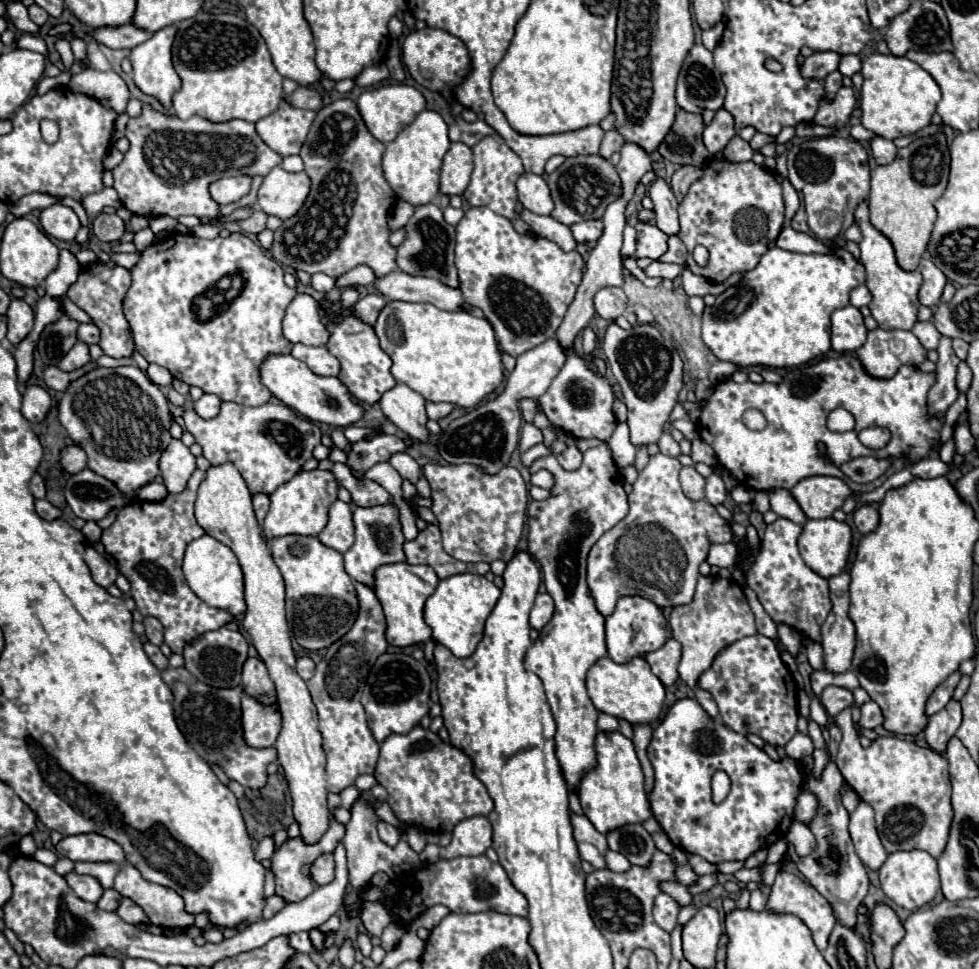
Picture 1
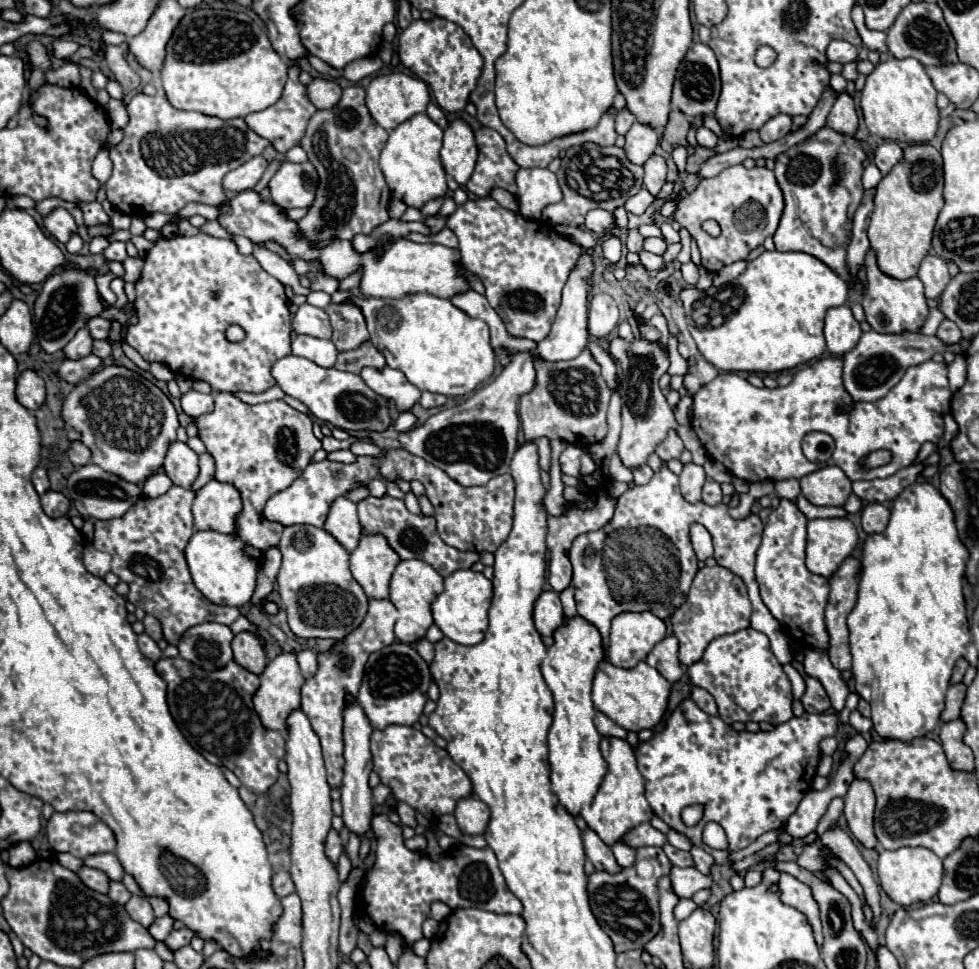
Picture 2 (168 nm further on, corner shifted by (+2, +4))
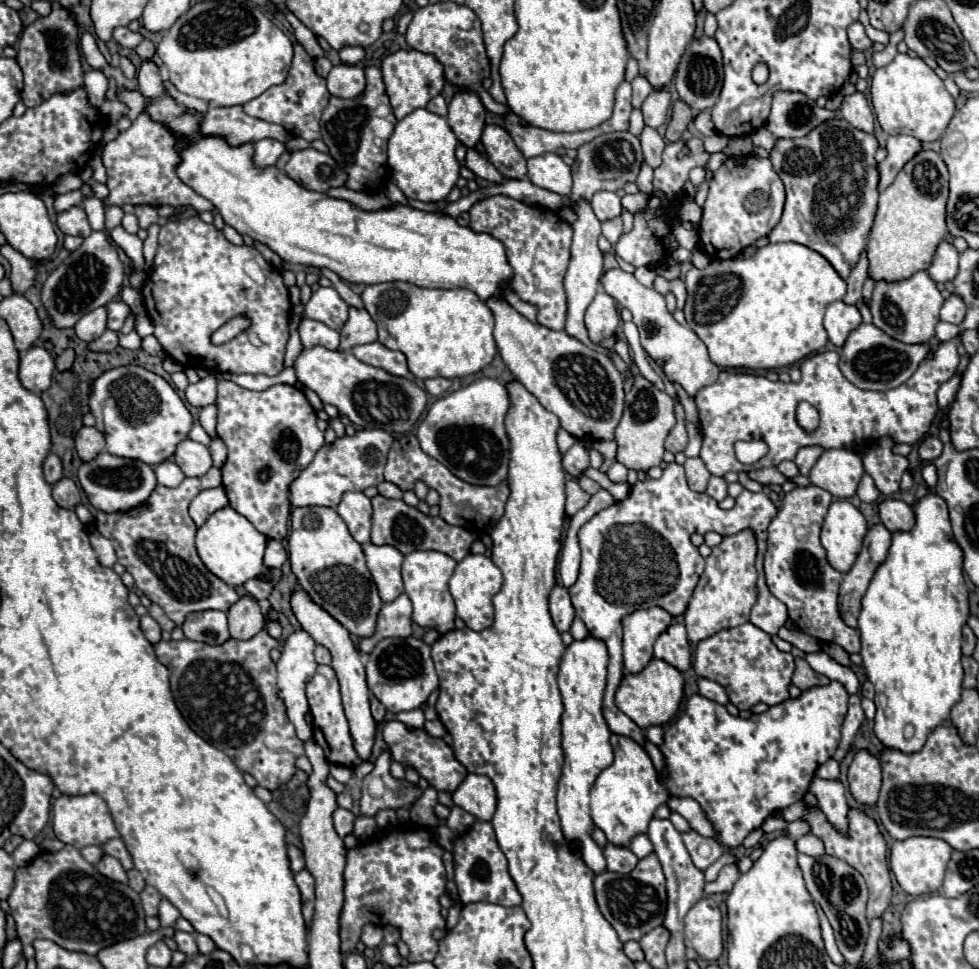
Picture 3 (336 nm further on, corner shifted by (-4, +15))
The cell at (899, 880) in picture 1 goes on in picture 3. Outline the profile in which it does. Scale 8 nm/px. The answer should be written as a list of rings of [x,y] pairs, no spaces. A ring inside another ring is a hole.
[[[908,837],[904,841],[894,841],[890,849],[890,869],[896,875],[900,887],[910,895],[934,893],[942,887],[946,865],[950,861],[952,847],[942,839],[932,837]]]

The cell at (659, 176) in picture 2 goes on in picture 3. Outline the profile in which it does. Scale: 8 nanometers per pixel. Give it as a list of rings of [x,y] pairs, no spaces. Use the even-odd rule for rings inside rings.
[[[644,127],[642,135],[640,135],[640,143],[642,143],[642,151],[644,151],[644,159],[650,167],[658,167],[662,163],[662,149],[666,147],[664,139],[658,135],[656,129],[652,127]]]

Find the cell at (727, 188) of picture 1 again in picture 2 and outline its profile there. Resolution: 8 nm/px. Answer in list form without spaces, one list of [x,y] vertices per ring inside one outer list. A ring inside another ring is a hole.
[[[738,164],[738,166],[730,166],[730,168],[722,170],[722,172],[720,172],[718,176],[714,176],[714,178],[704,178],[704,180],[700,180],[700,184],[694,188],[694,192],[686,194],[686,196],[680,200],[680,204],[678,204],[676,212],[674,212],[674,220],[676,220],[682,228],[686,228],[686,230],[690,232],[690,236],[696,240],[698,250],[700,250],[700,256],[702,256],[702,258],[700,258],[702,266],[704,266],[708,272],[718,272],[718,270],[722,270],[722,268],[728,266],[728,264],[734,264],[734,262],[738,262],[738,260],[744,260],[744,258],[750,254],[750,250],[758,248],[758,246],[766,240],[766,236],[774,234],[776,228],[778,228],[778,222],[780,222],[782,210],[784,210],[784,196],[782,196],[782,190],[780,190],[780,186],[778,186],[778,182],[776,182],[776,178],[774,178],[774,172],[768,170],[768,168],[758,168],[758,166],[754,166],[754,168],[748,170],[748,168],[744,168],[742,164]],[[706,220],[716,220],[716,222],[720,224],[722,234],[720,234],[718,238],[710,238],[710,236],[702,230],[702,224],[704,224]]]

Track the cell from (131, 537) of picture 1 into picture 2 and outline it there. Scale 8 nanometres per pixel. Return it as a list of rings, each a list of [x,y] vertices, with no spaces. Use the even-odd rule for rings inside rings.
[[[172,486],[158,498],[142,496],[120,518],[94,522],[94,546],[102,552],[110,552],[112,572],[130,586],[126,596],[128,602],[140,606],[146,614],[152,614],[160,620],[168,644],[178,644],[180,636],[196,624],[220,622],[230,626],[240,616],[238,608],[212,604],[192,584],[184,560],[184,546],[194,534],[194,518],[190,510],[192,500],[194,492]]]

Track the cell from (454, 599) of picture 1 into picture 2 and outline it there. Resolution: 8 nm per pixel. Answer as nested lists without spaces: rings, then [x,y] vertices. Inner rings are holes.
[[[456,570],[444,578],[444,592],[432,602],[434,624],[442,634],[458,644],[474,646],[482,642],[488,630],[488,608],[492,600],[492,582],[474,570]]]

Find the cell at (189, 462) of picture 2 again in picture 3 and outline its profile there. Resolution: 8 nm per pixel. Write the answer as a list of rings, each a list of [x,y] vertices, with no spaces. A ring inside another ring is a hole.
[[[184,439],[178,445],[174,457],[176,457],[176,465],[184,471],[186,477],[200,477],[212,467],[212,457],[208,447],[190,439]]]

